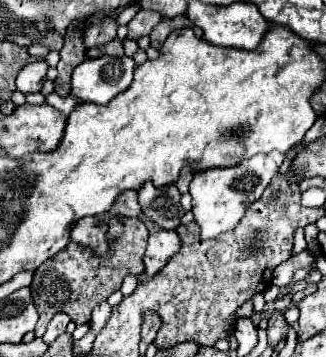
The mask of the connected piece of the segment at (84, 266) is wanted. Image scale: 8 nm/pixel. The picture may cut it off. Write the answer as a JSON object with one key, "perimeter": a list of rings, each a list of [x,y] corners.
{"perimeter":[[[121,219],[123,233],[115,240],[108,240],[109,257],[97,257],[89,247],[69,243],[63,251],[47,259],[37,271],[31,285],[35,295],[35,305],[39,309],[39,323],[35,327],[35,337],[41,337],[47,329],[47,323],[55,313],[67,313],[75,325],[83,325],[91,319],[91,311],[97,303],[107,301],[115,293],[127,275],[143,273],[143,253],[147,247],[147,227],[141,219]]]}

